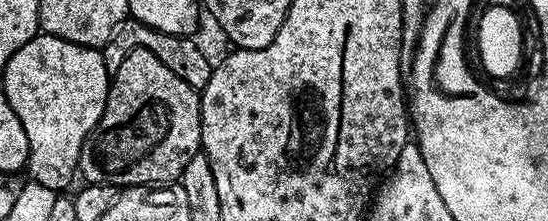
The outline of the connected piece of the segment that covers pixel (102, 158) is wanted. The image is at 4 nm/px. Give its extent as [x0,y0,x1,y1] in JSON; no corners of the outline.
[76,48,201,188]

